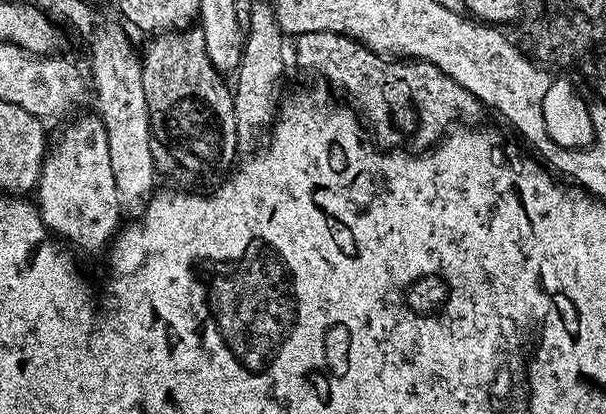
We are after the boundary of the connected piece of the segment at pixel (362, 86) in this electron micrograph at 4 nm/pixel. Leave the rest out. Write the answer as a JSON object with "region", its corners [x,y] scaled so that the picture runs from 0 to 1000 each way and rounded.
{"region":[[[505,77],[503,82],[487,85],[485,101],[488,101],[490,155],[495,157],[498,167],[510,169],[512,176],[523,179],[528,188],[536,188],[545,205],[556,208],[556,213],[576,237],[573,244],[591,268],[592,283],[604,297],[612,331],[619,336],[629,355],[665,357],[673,367],[705,365],[708,357],[718,353],[741,314],[748,312],[748,307],[754,302],[754,297],[784,297],[787,292],[784,285],[795,273],[795,258],[789,239],[785,239],[776,222],[769,222],[769,213],[762,213],[762,203],[756,203],[749,193],[743,193],[743,184],[736,184],[736,174],[729,174],[723,164],[716,164],[716,155],[710,155],[708,150],[688,150],[685,145],[642,145],[639,138],[620,130],[607,111],[599,111],[596,101],[587,101],[583,92],[573,92],[569,82],[553,82],[551,77]]]}

